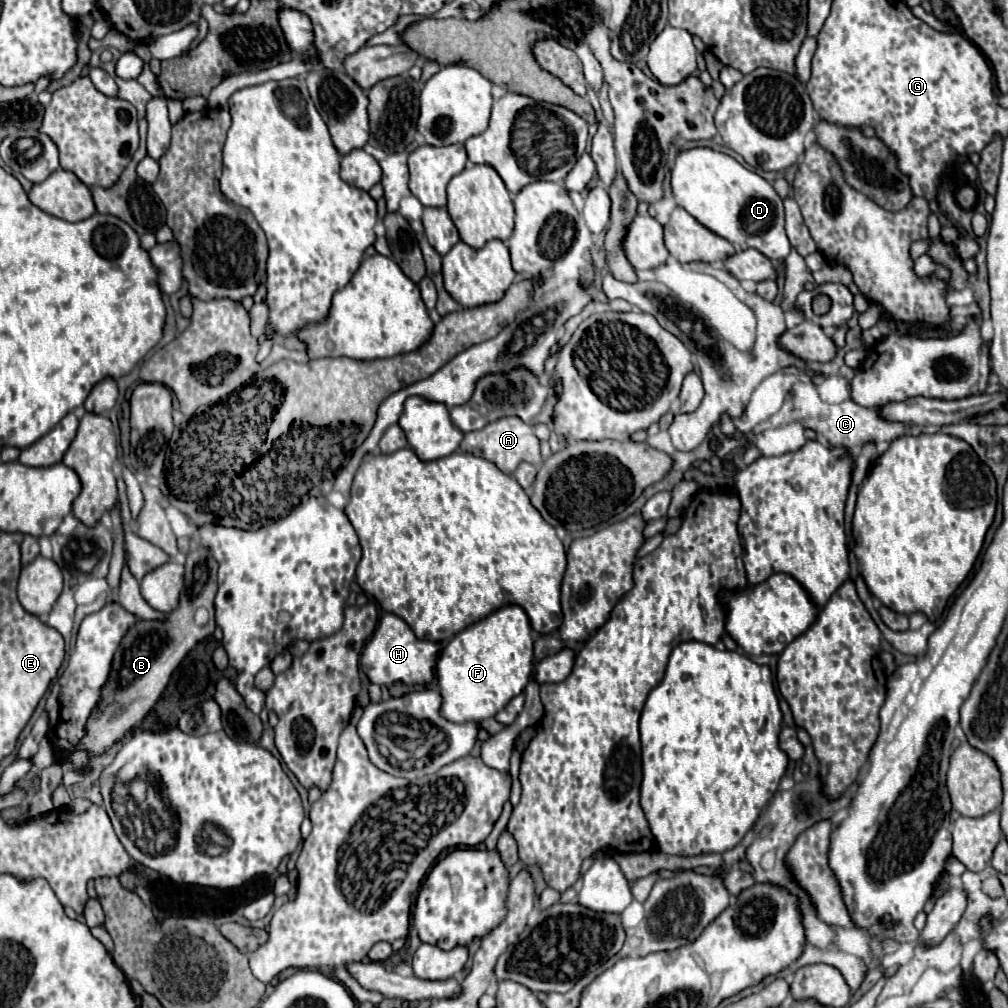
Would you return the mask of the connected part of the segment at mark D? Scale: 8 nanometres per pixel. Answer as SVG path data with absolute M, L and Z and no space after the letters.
M694 148L688 152L680 152L672 168L672 192L678 206L682 206L688 214L692 214L708 230L726 238L738 250L756 248L770 260L784 260L790 254L790 242L784 232L782 198L774 192L770 182L760 178L756 172L744 168L742 164L738 164L732 156L710 148Z

